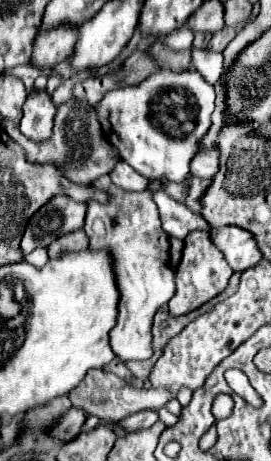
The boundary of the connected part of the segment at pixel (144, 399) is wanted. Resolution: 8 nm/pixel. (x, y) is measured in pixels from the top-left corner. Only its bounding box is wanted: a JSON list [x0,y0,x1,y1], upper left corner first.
[70,369,170,421]

